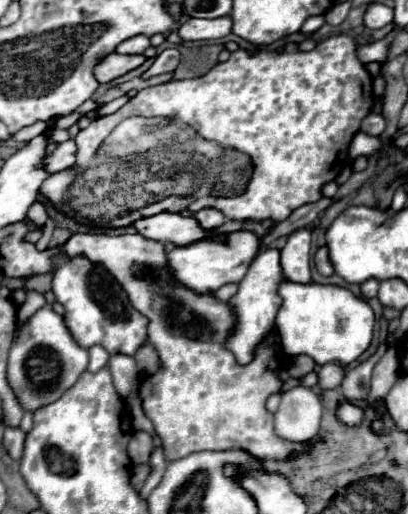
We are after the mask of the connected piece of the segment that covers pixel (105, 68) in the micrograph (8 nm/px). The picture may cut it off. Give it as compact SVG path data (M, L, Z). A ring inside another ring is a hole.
M111 53L107 55L97 67L95 67L95 77L99 83L109 83L133 69L137 69L139 65L145 63L145 55L119 55L119 53Z

